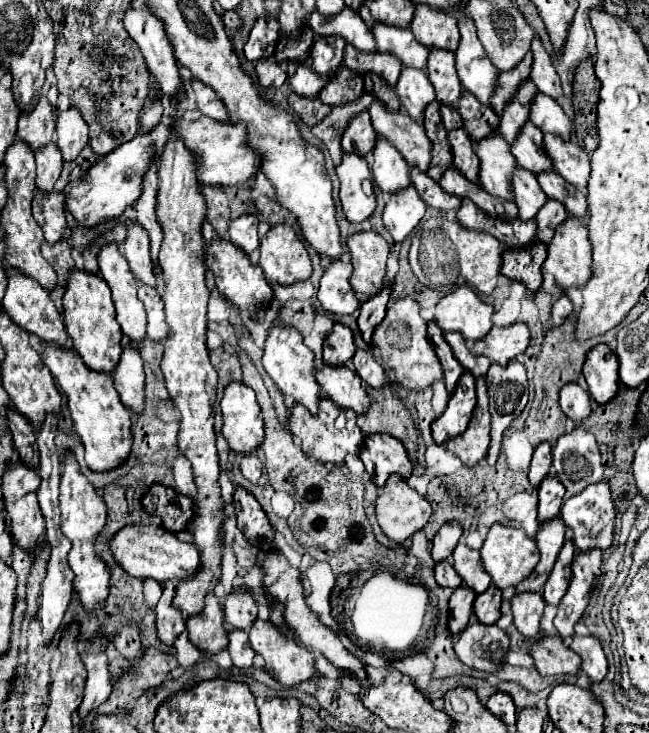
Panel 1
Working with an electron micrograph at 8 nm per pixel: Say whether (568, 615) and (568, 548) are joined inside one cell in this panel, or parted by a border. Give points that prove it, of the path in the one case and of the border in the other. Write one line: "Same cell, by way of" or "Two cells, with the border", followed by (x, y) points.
Two cells, with the border (558, 606), (569, 587), (572, 574), (571, 564), (576, 556), (576, 551)

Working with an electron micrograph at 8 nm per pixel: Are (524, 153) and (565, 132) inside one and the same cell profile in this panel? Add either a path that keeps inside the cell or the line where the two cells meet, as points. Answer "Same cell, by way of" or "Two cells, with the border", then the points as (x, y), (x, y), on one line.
Two cells, with the border (529, 119), (533, 124), (535, 124), (537, 128), (540, 128), (541, 132), (544, 133)

